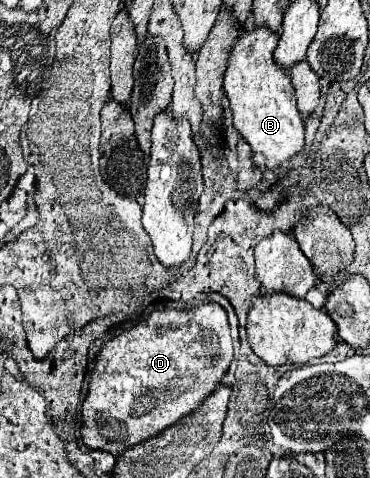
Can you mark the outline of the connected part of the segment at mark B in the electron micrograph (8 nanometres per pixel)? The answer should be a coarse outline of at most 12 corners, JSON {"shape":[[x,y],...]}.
{"shape":[[243,30],[223,88],[261,170],[305,154],[279,36]]}

